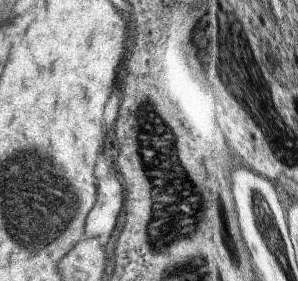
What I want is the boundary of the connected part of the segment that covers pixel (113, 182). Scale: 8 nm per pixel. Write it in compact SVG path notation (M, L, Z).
M114 176L97 180L97 200L95 200L91 212L87 214L85 236L82 237L83 239L98 238L105 241L109 237L109 234L115 230L115 222L117 222L117 216L121 212L124 199L123 194L121 194L123 186L119 186L119 184L121 182L117 181Z

